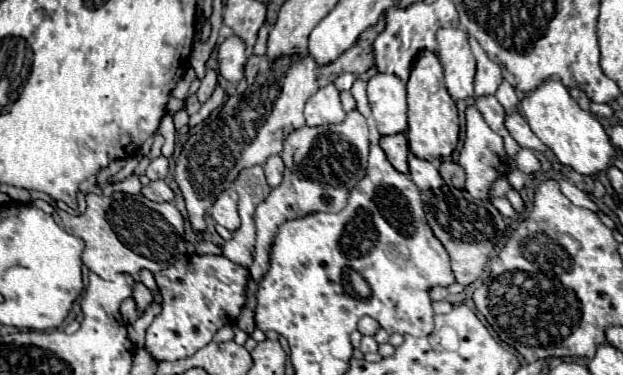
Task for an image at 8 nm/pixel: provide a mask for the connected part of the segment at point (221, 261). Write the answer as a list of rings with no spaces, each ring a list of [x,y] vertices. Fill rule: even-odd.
[[[185,255],[175,265],[155,273],[163,297],[163,311],[153,319],[145,335],[145,347],[157,359],[187,359],[203,345],[211,343],[217,329],[235,325],[245,305],[249,271],[223,255]]]

